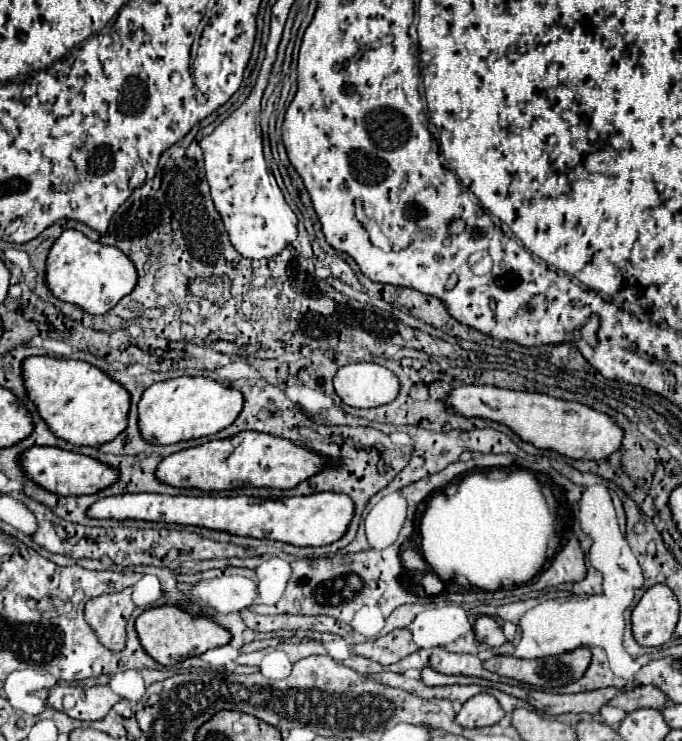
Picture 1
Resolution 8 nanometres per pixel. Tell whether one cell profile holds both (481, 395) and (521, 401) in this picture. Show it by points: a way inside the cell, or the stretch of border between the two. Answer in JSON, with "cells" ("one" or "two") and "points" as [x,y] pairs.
{"cells":"one","points":[[501,396]]}

